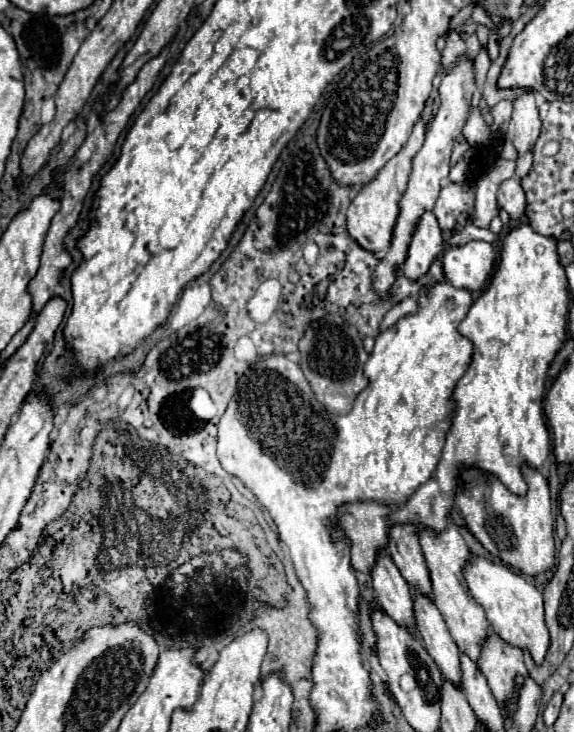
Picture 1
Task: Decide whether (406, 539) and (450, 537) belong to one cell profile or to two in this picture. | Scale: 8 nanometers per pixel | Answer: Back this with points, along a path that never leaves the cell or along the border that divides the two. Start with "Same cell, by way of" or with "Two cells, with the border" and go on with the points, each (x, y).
Two cells, with the border (418, 529), (417, 534), (419, 535), (419, 542), (422, 546), (423, 558), (426, 558), (427, 570), (430, 570), (431, 594), (433, 595), (433, 600)

